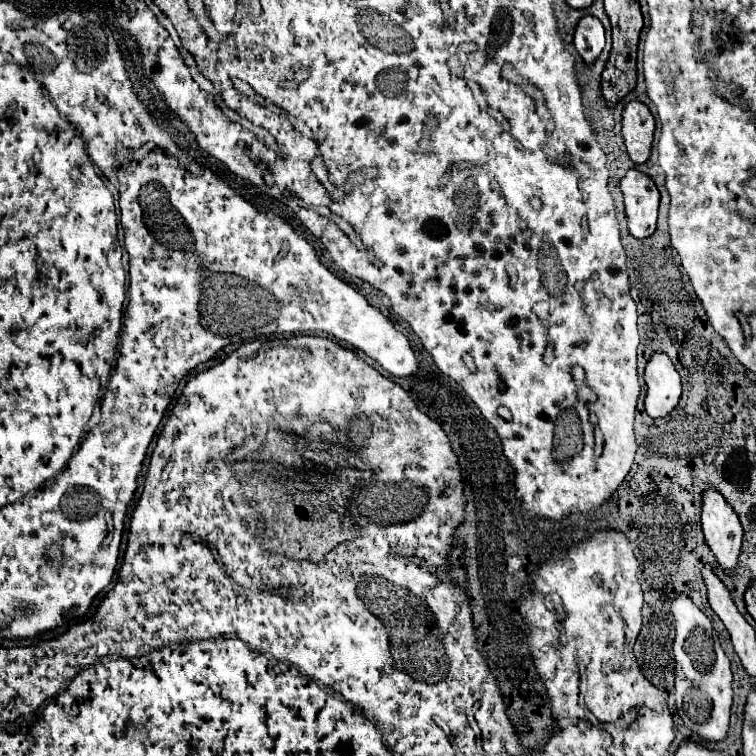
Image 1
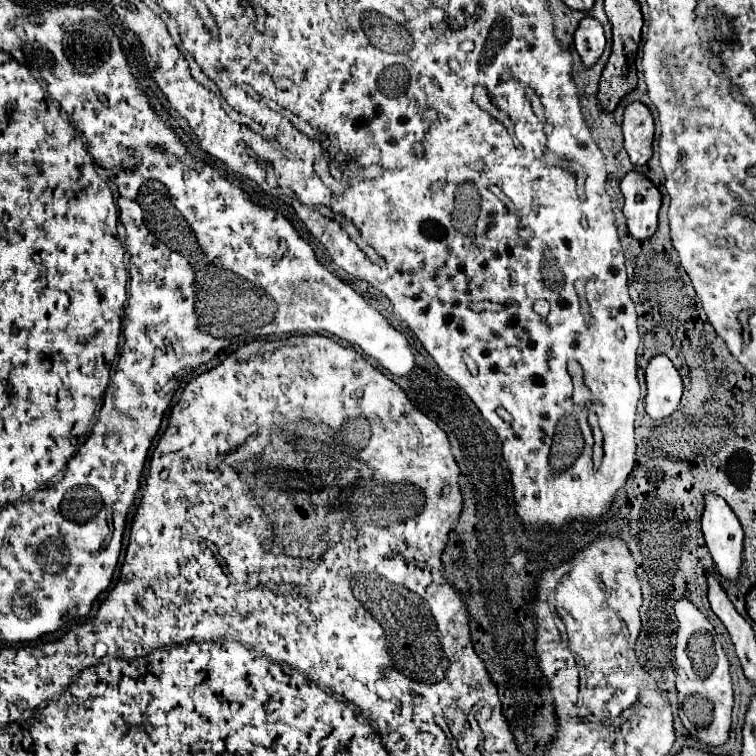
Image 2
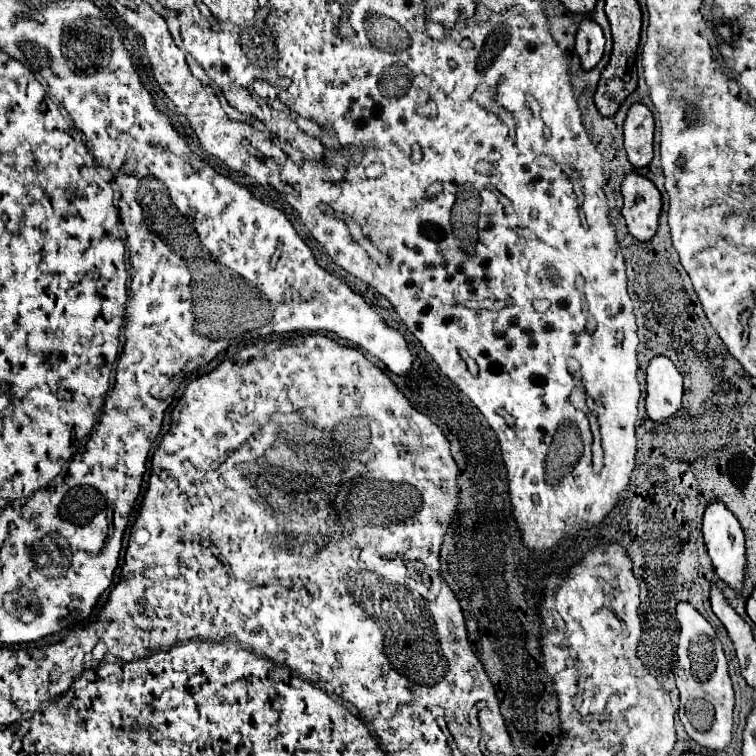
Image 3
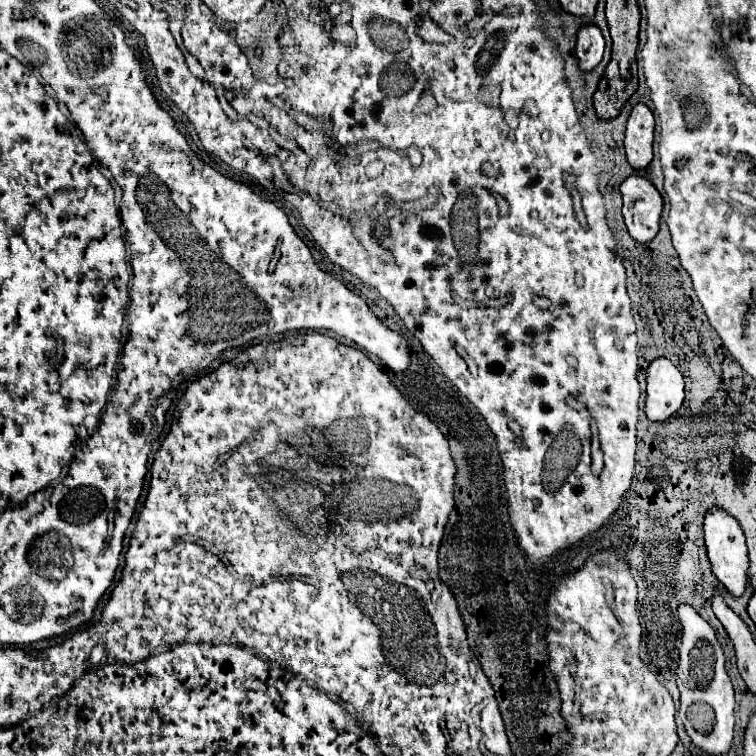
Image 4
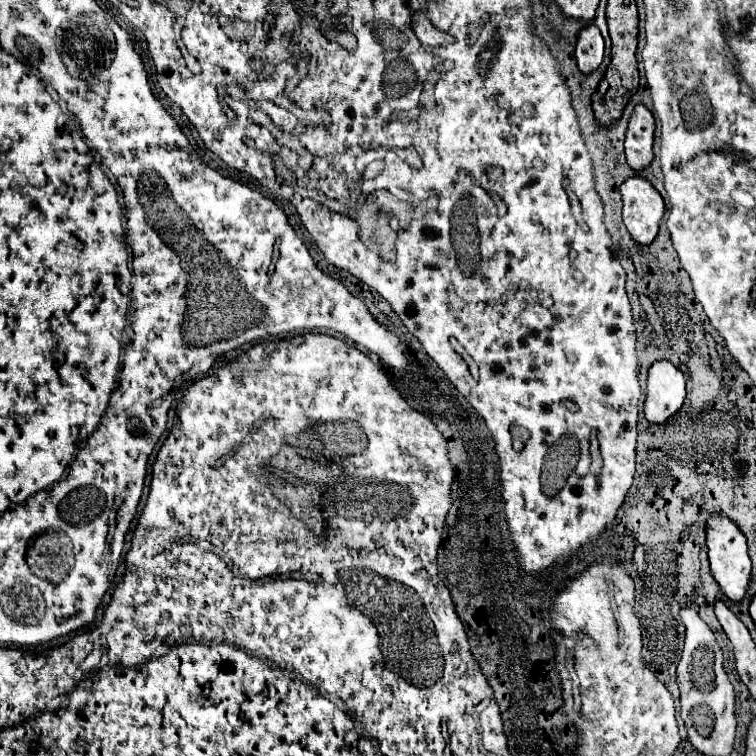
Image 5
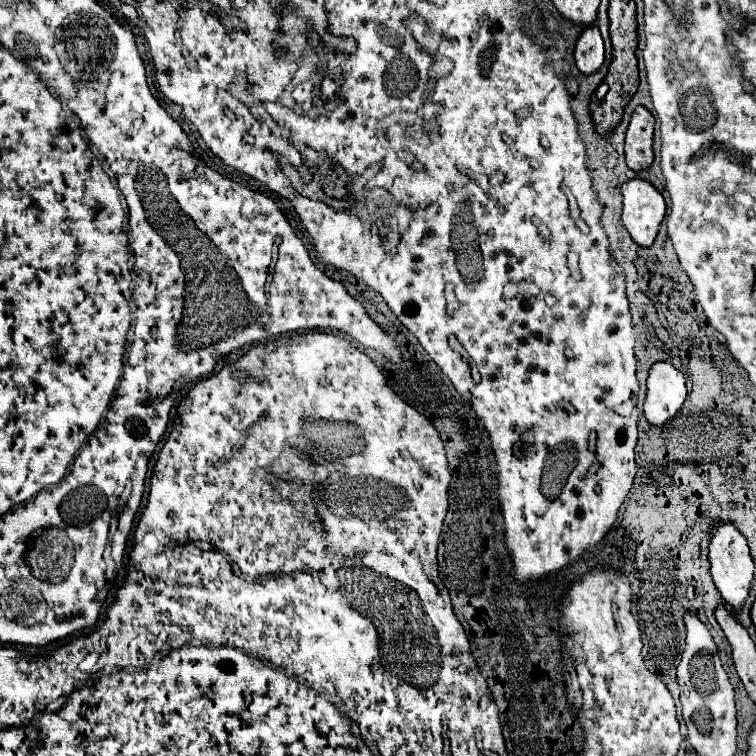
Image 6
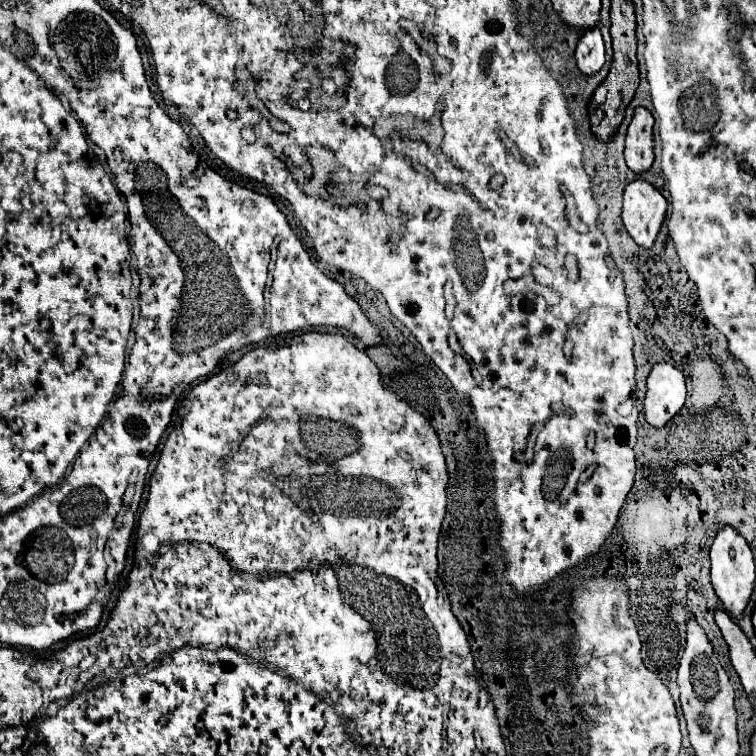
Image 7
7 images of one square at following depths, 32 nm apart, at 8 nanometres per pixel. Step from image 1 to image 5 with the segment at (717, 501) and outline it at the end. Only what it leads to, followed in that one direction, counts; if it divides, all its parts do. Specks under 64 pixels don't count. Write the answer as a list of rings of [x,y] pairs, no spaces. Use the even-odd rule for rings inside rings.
[[[722,516],[708,518],[706,534],[708,534],[708,558],[712,566],[712,576],[718,582],[724,598],[728,598],[730,602],[740,602],[746,596],[748,584],[752,580],[752,560],[748,556],[746,538],[732,520]]]

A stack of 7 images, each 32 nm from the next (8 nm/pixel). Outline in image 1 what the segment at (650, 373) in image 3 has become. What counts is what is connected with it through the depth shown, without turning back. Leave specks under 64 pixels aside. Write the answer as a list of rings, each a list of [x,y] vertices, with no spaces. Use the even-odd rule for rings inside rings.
[[[652,354],[646,364],[644,380],[648,386],[646,412],[650,418],[668,416],[680,402],[682,382],[674,364],[666,354]]]

